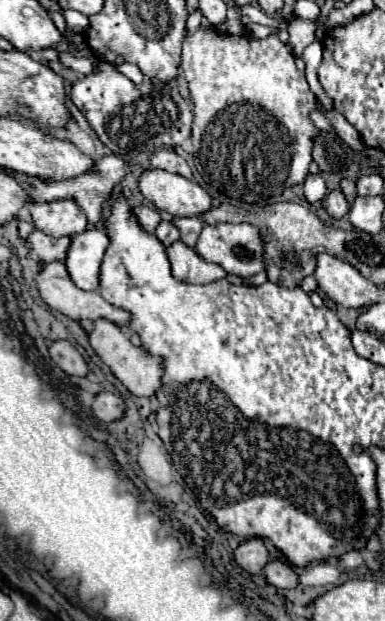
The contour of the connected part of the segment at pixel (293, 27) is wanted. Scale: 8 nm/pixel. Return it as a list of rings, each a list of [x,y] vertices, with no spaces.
[[[295,19],[288,22],[288,34],[290,34],[290,46],[294,50],[294,55],[302,57],[302,52],[314,42],[314,32],[316,32],[317,20]]]

